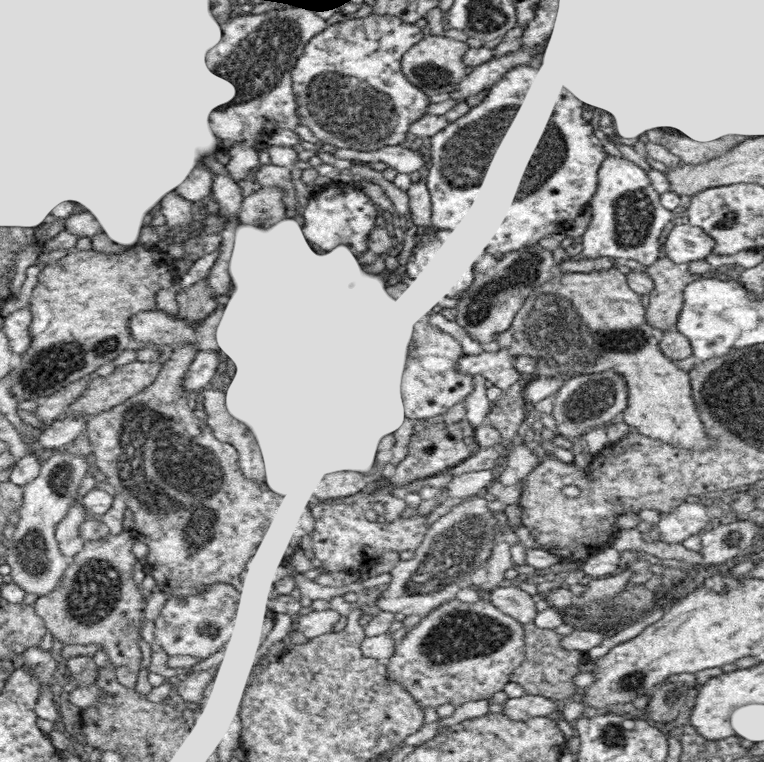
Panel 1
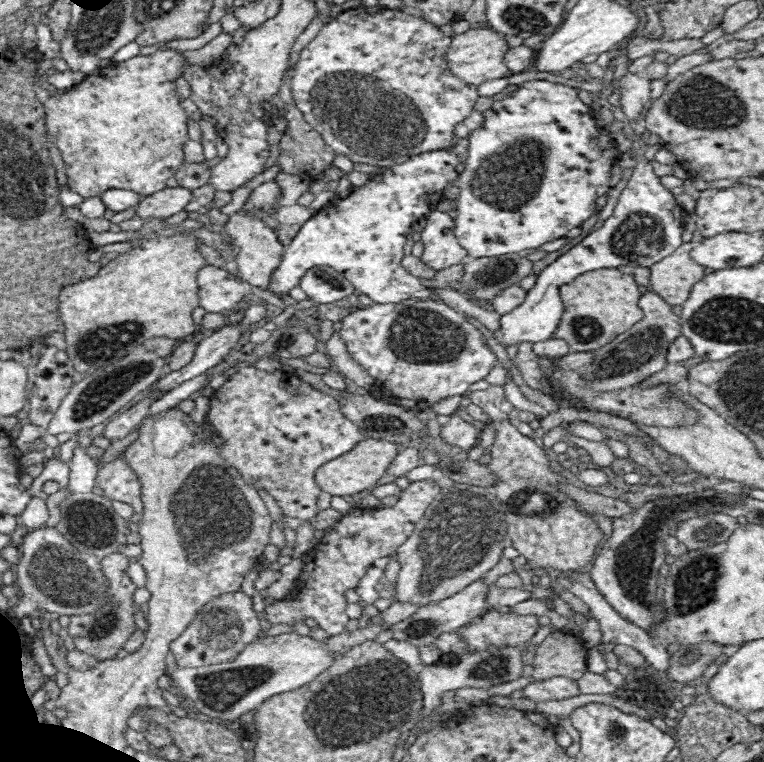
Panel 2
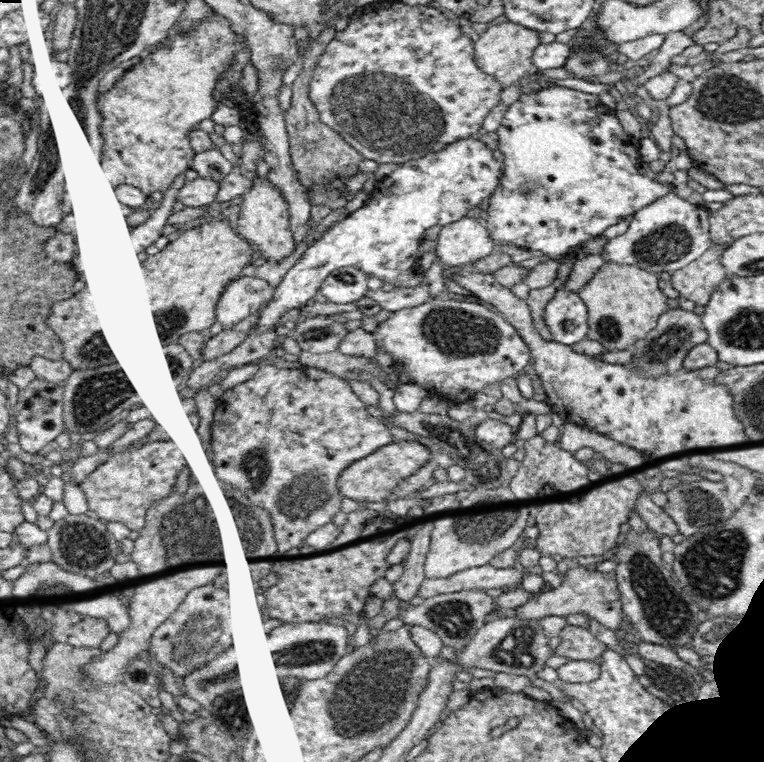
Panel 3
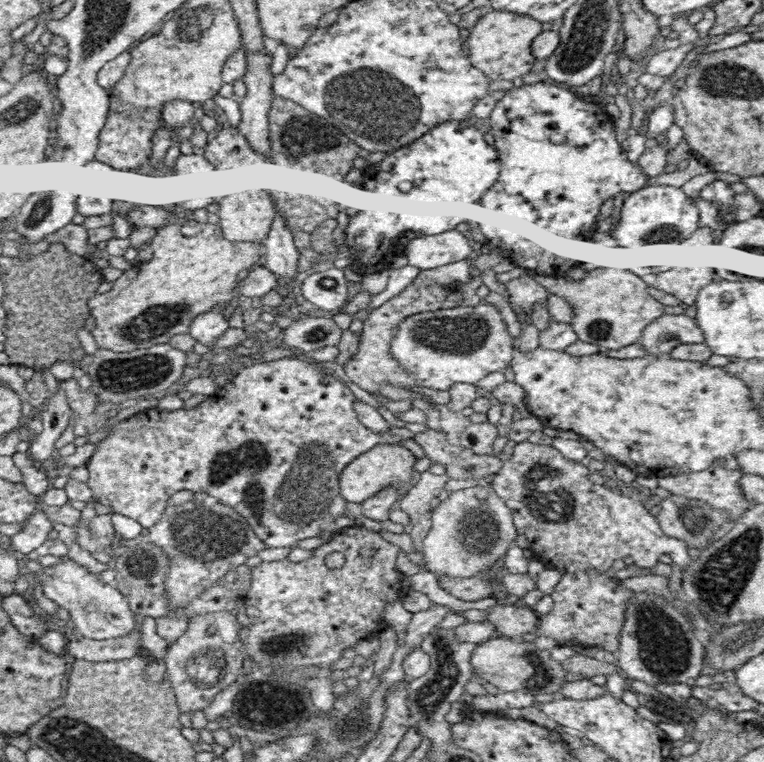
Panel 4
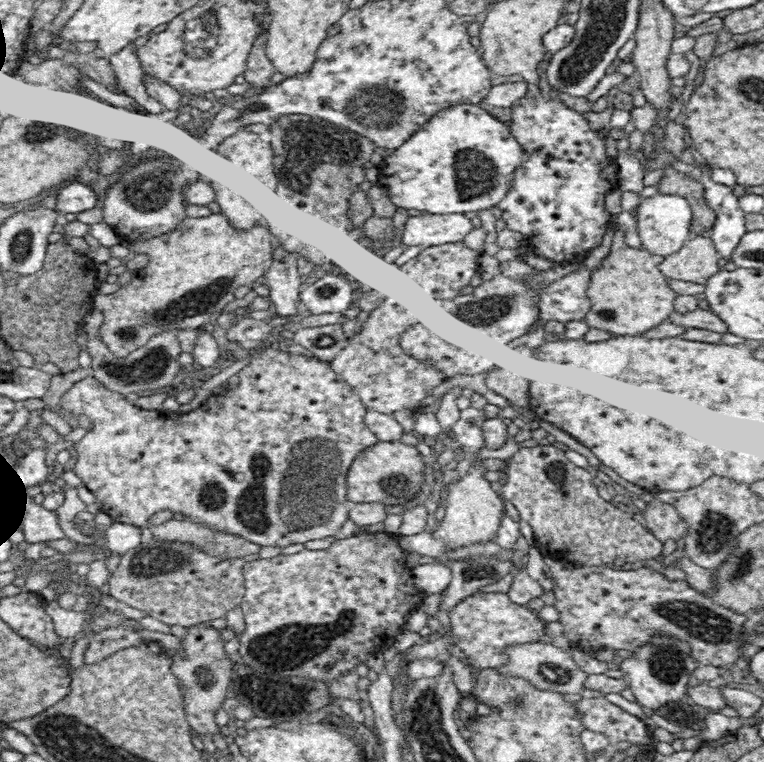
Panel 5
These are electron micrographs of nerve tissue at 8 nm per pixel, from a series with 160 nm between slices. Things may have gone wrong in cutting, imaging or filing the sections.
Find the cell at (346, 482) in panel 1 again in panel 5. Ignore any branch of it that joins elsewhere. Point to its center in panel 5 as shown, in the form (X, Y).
(389, 473)

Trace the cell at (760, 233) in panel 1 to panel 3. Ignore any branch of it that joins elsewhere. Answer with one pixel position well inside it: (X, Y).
(743, 215)

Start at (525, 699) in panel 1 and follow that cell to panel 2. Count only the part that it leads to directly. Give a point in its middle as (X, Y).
(555, 689)

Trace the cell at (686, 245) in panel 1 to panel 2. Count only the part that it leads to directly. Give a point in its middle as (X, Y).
(723, 251)

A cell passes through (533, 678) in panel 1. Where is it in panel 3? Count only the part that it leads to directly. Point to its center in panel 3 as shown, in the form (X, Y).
(575, 643)

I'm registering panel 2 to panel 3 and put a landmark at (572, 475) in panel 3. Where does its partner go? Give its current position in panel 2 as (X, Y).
(554, 466)

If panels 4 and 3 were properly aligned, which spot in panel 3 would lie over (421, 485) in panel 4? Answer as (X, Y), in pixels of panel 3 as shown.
(446, 482)

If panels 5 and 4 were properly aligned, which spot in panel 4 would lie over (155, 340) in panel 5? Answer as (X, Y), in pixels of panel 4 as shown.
(159, 338)

